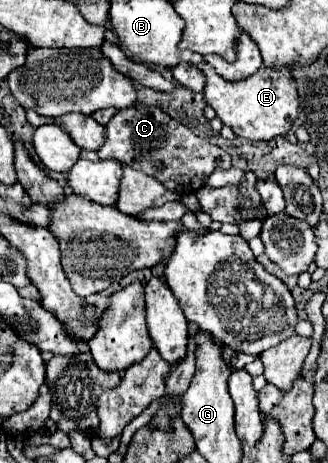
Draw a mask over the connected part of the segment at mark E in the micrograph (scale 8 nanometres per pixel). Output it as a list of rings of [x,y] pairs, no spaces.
[[[207,61],[201,63],[201,71],[205,73],[205,79],[207,79],[203,89],[203,97],[207,105],[215,109],[217,117],[225,125],[229,125],[237,137],[267,141],[267,139],[285,135],[291,129],[297,117],[299,101],[297,101],[295,81],[287,67],[279,67],[279,69],[261,67],[257,73],[241,81],[223,79],[221,75],[215,73],[215,69]]]

